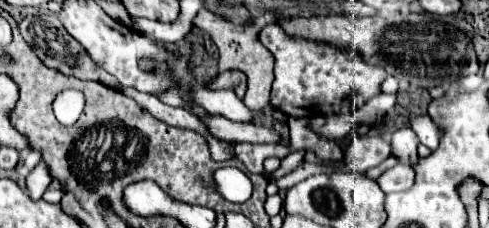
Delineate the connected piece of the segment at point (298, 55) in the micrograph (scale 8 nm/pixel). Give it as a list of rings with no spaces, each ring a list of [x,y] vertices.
[[[272,23],[266,25],[259,33],[260,42],[274,55],[274,81],[270,91],[270,105],[284,115],[290,117],[316,117],[326,113],[344,113],[346,109],[356,109],[364,105],[368,99],[378,95],[382,81],[386,79],[386,71],[382,67],[366,63],[356,49],[338,49],[330,43],[316,43],[312,39],[296,39]]]

